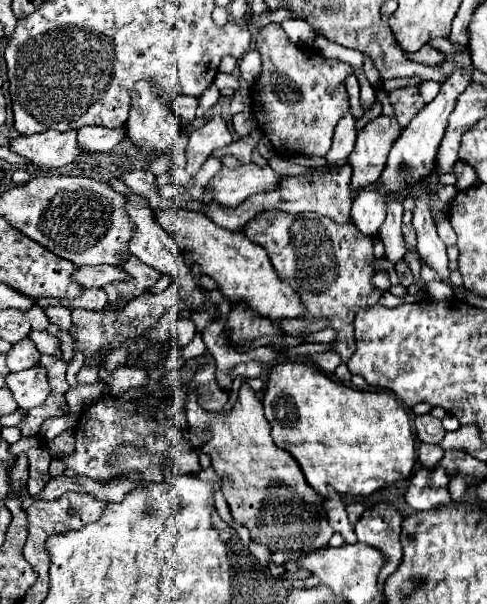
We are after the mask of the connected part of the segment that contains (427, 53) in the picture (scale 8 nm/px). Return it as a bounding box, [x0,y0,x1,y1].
[408,45,446,67]

